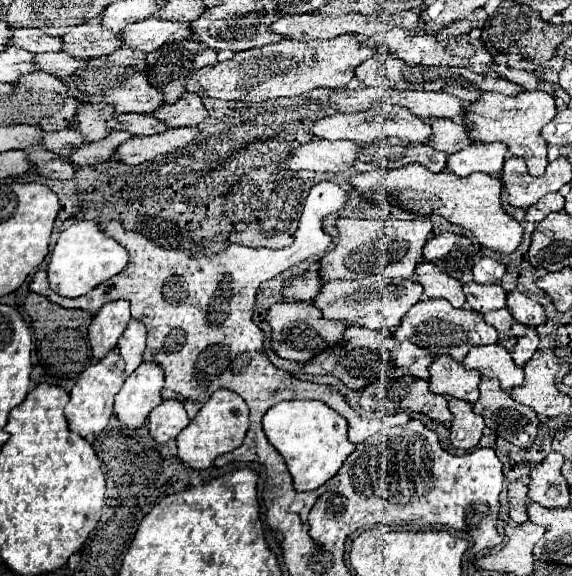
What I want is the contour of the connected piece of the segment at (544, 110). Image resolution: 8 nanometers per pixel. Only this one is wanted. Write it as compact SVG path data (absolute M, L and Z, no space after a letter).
M520 91L516 97L508 97L502 93L486 93L472 107L466 109L468 121L474 123L470 131L470 139L480 139L484 143L500 141L508 145L510 155L524 157L528 163L528 171L534 177L544 175L548 165L548 143L542 137L542 127L556 117L556 105L552 95L544 91Z

